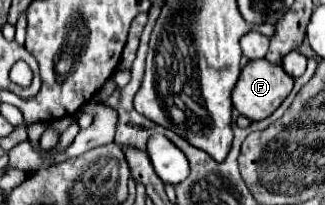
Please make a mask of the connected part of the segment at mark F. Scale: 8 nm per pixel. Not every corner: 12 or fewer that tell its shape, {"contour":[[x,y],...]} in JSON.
{"contour":[[250,60],[232,102],[264,120],[284,102],[292,78],[278,64]]}

